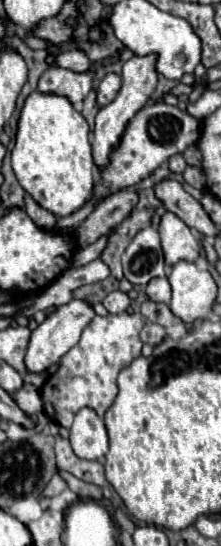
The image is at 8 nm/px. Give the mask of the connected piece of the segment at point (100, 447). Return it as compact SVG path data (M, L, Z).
M92 409L78 411L70 427L70 443L80 459L94 461L104 457L108 451L108 435L104 421Z

